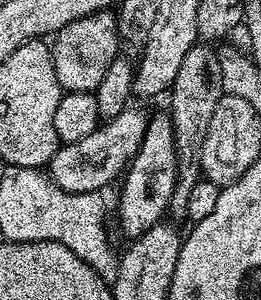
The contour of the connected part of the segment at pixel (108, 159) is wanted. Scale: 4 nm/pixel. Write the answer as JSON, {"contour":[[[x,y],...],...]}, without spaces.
{"contour":[[[130,105],[123,109],[123,113],[102,122],[95,133],[83,137],[83,141],[61,143],[47,164],[49,178],[67,193],[104,192],[108,183],[118,182],[136,157],[139,145],[143,145],[149,120],[148,114],[144,115],[136,105]]]}

